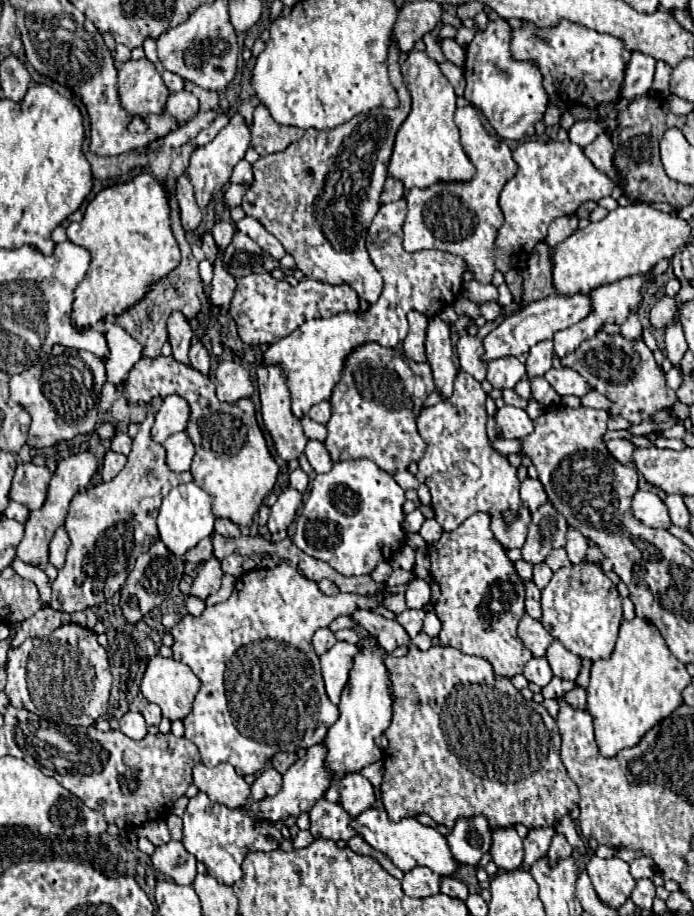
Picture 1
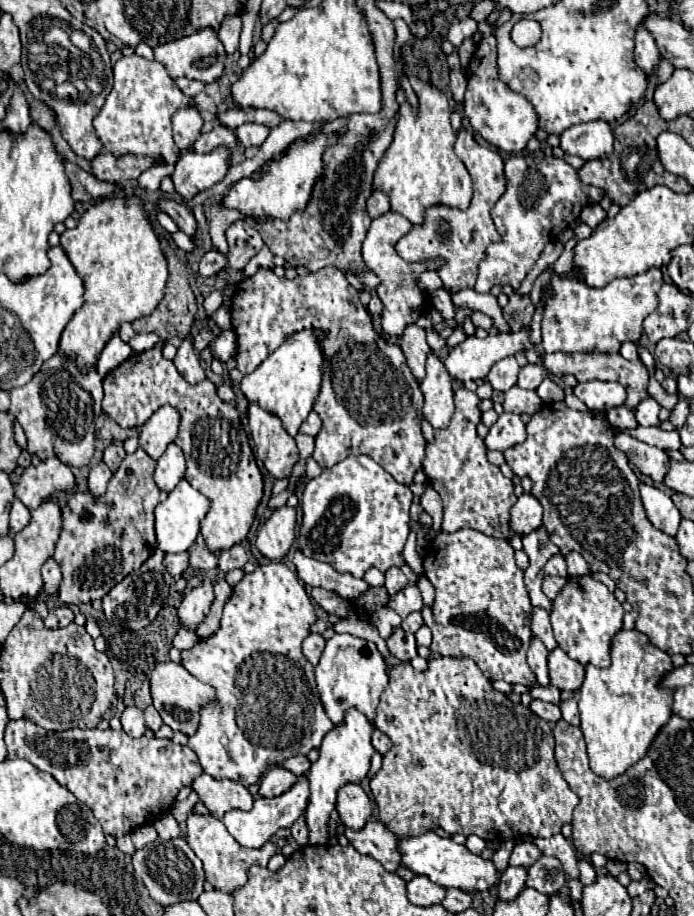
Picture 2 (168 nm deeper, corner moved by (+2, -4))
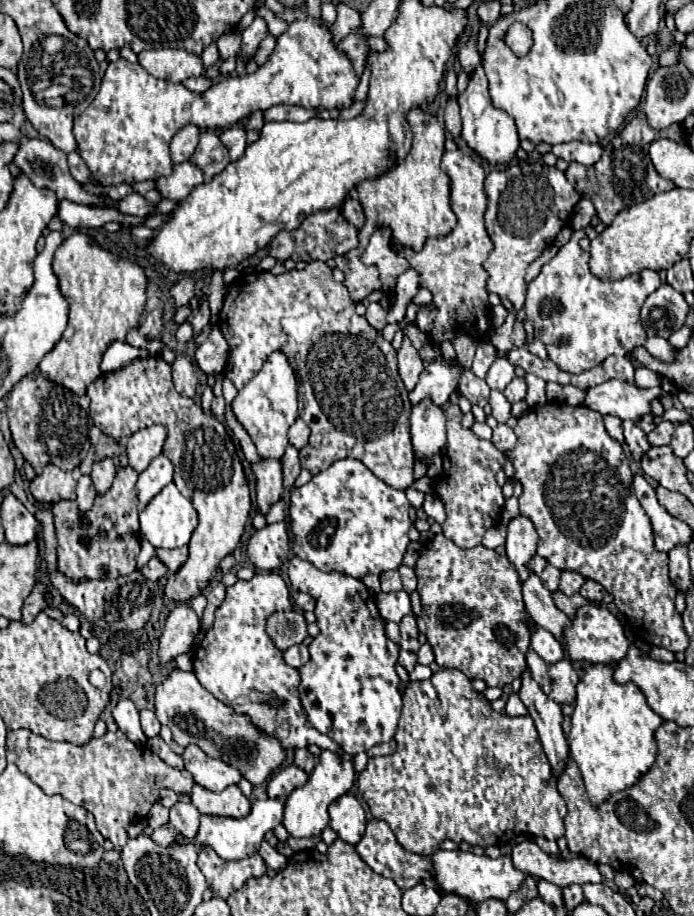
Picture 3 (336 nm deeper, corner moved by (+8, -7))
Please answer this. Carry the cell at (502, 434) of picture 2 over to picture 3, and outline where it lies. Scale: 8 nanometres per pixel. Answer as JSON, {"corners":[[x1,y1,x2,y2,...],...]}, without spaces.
{"corners":[[497,425,497,429,493,429,493,445,499,451,507,453,507,451,511,451,515,447,515,443,517,443,517,437,515,437,515,433,513,433,511,427]]}

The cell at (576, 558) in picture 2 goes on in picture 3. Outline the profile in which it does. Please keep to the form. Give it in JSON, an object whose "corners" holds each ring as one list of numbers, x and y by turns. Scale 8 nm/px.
{"corners":[[563,571,561,573,561,583,559,583,559,591,565,593,565,595,575,595,579,593,581,585,585,583,585,579,579,575,579,573,573,573,573,571]]}

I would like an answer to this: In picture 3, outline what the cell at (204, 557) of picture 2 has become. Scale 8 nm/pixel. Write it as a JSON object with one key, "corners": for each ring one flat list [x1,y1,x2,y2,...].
{"corners":[[179,547,179,549,155,549,155,557,159,557,163,561,163,565,171,573,175,573,187,561,187,547]]}

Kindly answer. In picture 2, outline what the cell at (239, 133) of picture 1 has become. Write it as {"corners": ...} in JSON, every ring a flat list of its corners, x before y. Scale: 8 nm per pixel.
{"corners":[[217,146,205,154,197,154,191,150,179,158,171,178,177,194,181,194,185,200,191,200,199,192,209,190,217,182,221,182,229,168,231,152,225,146]]}

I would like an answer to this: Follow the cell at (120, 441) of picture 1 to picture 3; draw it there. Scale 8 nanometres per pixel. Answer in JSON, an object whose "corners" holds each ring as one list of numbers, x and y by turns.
{"corners":[[107,457,107,459,99,459,95,465,93,465,93,471,91,471,91,481,95,485,95,491,97,495,103,495,109,491,113,479,115,479,115,473,117,473,117,467,115,463]]}

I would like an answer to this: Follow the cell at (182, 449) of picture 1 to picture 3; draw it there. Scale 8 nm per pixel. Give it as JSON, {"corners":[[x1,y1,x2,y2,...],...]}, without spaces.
{"corners":[[161,453,159,457,155,457,149,467,139,475,137,479,137,497,141,503,147,503,153,495,157,495,165,485,169,485,173,481,173,467,171,461]]}

